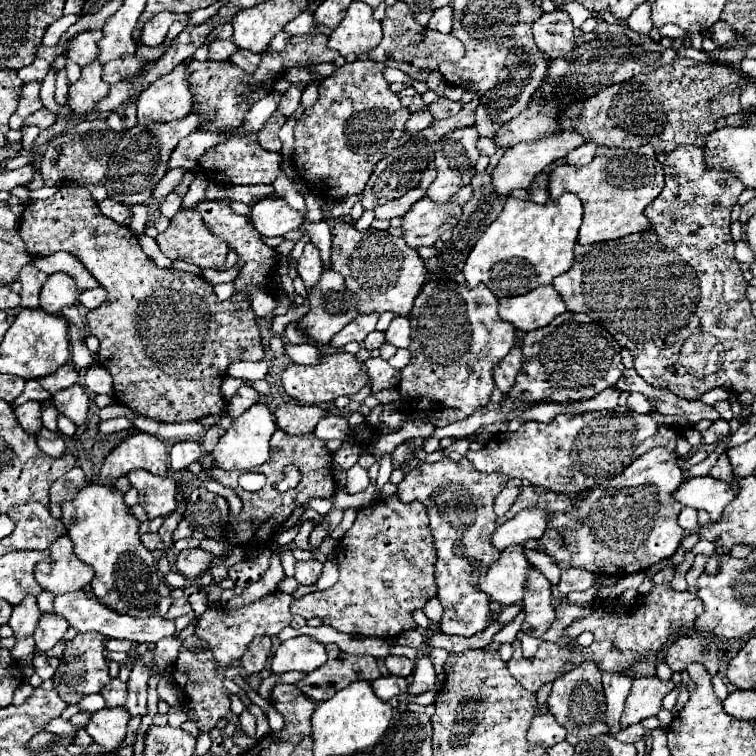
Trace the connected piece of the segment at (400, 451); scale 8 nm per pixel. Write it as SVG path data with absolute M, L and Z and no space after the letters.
M412 438L412 440L406 440L400 446L396 446L396 450L390 454L394 470L404 470L404 466L410 464L416 458L414 452L420 450L420 448L424 448L424 442L426 440L428 438Z

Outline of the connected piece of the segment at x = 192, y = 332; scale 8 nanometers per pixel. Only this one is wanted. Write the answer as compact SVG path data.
M82 186L60 188L46 200L28 200L20 218L18 234L32 258L52 256L60 250L74 254L90 270L90 274L108 290L108 304L90 310L86 324L90 334L100 340L98 364L114 378L114 400L160 422L186 422L204 416L226 414L228 404L220 392L220 384L232 362L264 358L260 328L246 296L236 294L236 302L218 300L202 276L178 272L174 268L158 268L140 248L138 236L128 228L106 218L90 192Z

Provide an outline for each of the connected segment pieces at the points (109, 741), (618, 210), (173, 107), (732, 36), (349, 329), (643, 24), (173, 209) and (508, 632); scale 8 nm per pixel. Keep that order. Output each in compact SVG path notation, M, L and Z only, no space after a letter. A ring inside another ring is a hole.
M102 708L92 714L86 732L94 738L94 742L106 750L114 750L124 738L128 730L130 714L126 708Z
M640 146L636 150L598 148L594 162L582 168L570 164L554 168L548 186L552 200L566 192L572 192L582 200L584 220L580 226L578 242L592 244L648 230L650 220L644 216L644 208L662 192L664 172L662 164L656 160L652 146Z
M178 64L170 74L152 82L138 96L138 122L170 122L192 112L194 98L186 80L186 64Z
M718 20L712 28L714 28L714 40L716 40L720 46L726 46L726 44L738 40L736 30L732 30L732 28L730 28L726 22L722 22L722 20Z
M368 314L368 316L360 316L354 318L352 324L344 326L334 338L332 338L332 346L334 348L342 348L348 342L362 342L370 332L376 330L376 322L378 322L378 314Z
M644 2L644 4L640 4L640 6L630 14L630 18L626 20L626 24L628 24L628 28L634 30L634 32L648 34L648 32L652 30L650 3Z
M172 192L172 194L162 202L162 206L160 206L160 214L162 214L164 218L174 218L176 212L180 210L180 206L182 206L182 200Z
M524 610L516 616L516 620L514 622L510 622L510 624L506 624L500 632L496 632L494 634L494 642L514 642L514 636L518 634L518 630L520 630L520 626L522 626L522 620L524 620Z

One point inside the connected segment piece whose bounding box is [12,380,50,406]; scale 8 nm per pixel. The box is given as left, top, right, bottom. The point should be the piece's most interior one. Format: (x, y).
(33, 391)

